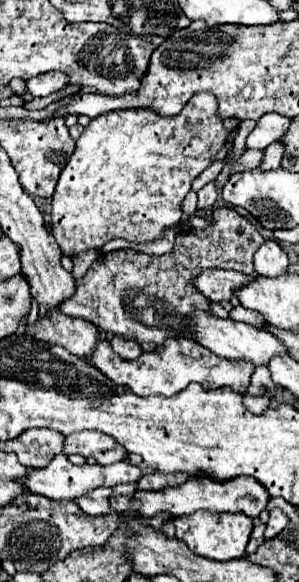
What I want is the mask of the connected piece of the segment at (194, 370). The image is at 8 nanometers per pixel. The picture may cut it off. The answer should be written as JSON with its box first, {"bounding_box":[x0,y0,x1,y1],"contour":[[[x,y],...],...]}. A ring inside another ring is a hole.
{"bounding_box":[88,338,255,396],"contour":[[[98,338],[92,354],[88,356],[88,362],[96,366],[114,384],[128,386],[136,396],[150,396],[150,394],[174,396],[192,382],[198,382],[204,388],[226,388],[228,386],[234,392],[242,394],[250,386],[255,370],[255,366],[246,360],[240,360],[240,362],[224,360],[220,356],[214,356],[208,348],[202,348],[200,344],[194,344],[192,340],[182,340],[182,338],[168,338],[164,346],[152,352],[142,352],[136,360],[120,358],[112,350],[108,340]]]}

